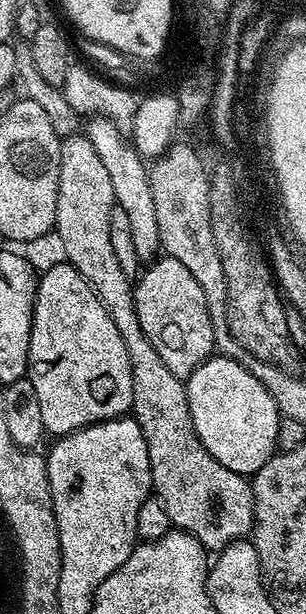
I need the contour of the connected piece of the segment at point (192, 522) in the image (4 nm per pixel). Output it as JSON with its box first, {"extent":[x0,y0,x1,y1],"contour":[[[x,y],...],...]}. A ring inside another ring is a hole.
{"extent":[53,134,255,553],"contour":[[[86,134],[71,135],[68,139],[66,136],[59,144],[57,213],[53,228],[63,246],[62,258],[85,277],[101,305],[105,305],[105,313],[113,317],[121,341],[125,341],[133,373],[131,411],[141,425],[149,449],[154,498],[165,505],[172,528],[189,532],[208,552],[218,553],[230,543],[247,539],[252,534],[255,502],[251,485],[248,476],[225,469],[225,465],[205,449],[201,437],[197,437],[197,429],[193,429],[184,380],[177,378],[165,361],[161,361],[157,349],[153,349],[149,337],[145,337],[141,321],[137,321],[132,276],[117,265],[113,240],[109,238],[109,217],[114,208],[113,184],[101,157],[97,157],[97,149],[93,149]]]}

